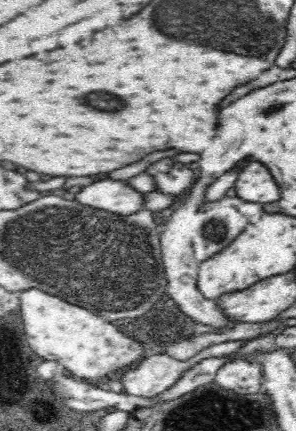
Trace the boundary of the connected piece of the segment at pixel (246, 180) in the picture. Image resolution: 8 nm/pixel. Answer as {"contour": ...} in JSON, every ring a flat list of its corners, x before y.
{"contour":[[249,161,245,167,241,167,235,181,235,191,237,197,249,203,271,203,279,199,279,189,271,173,255,161]]}

